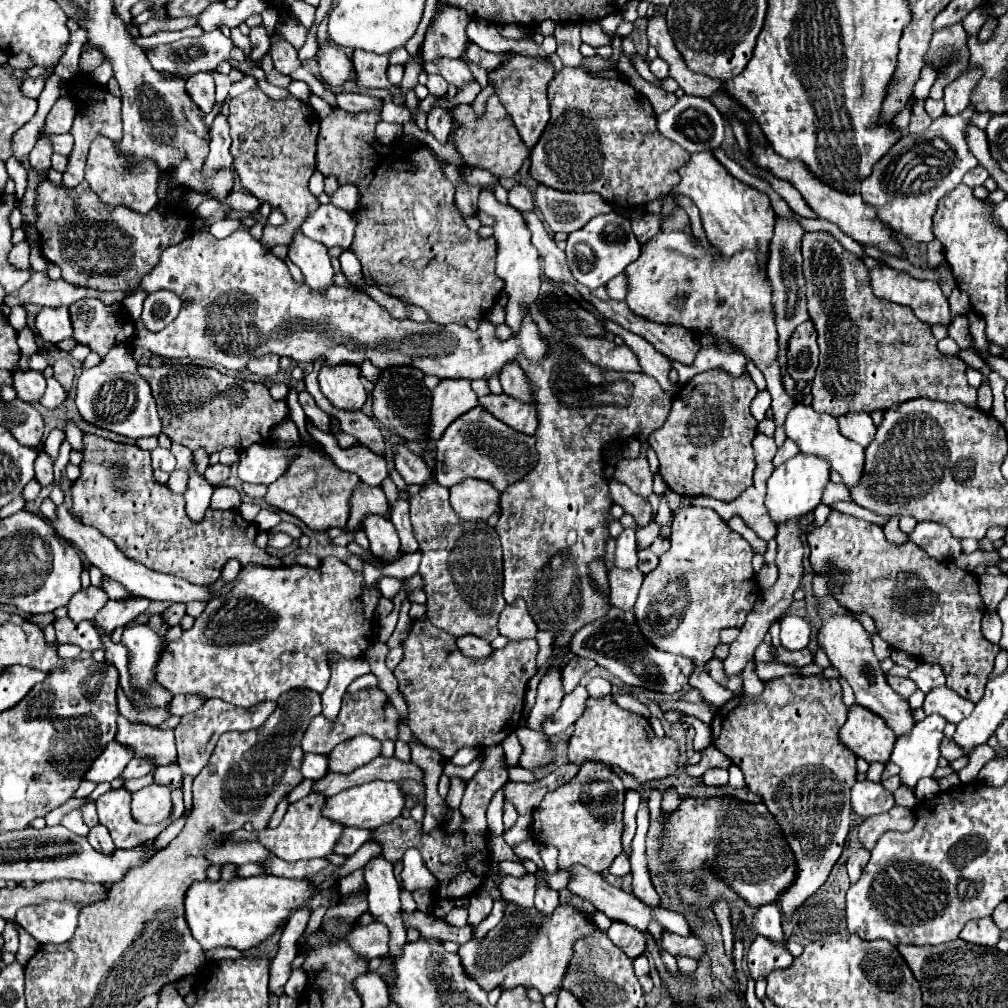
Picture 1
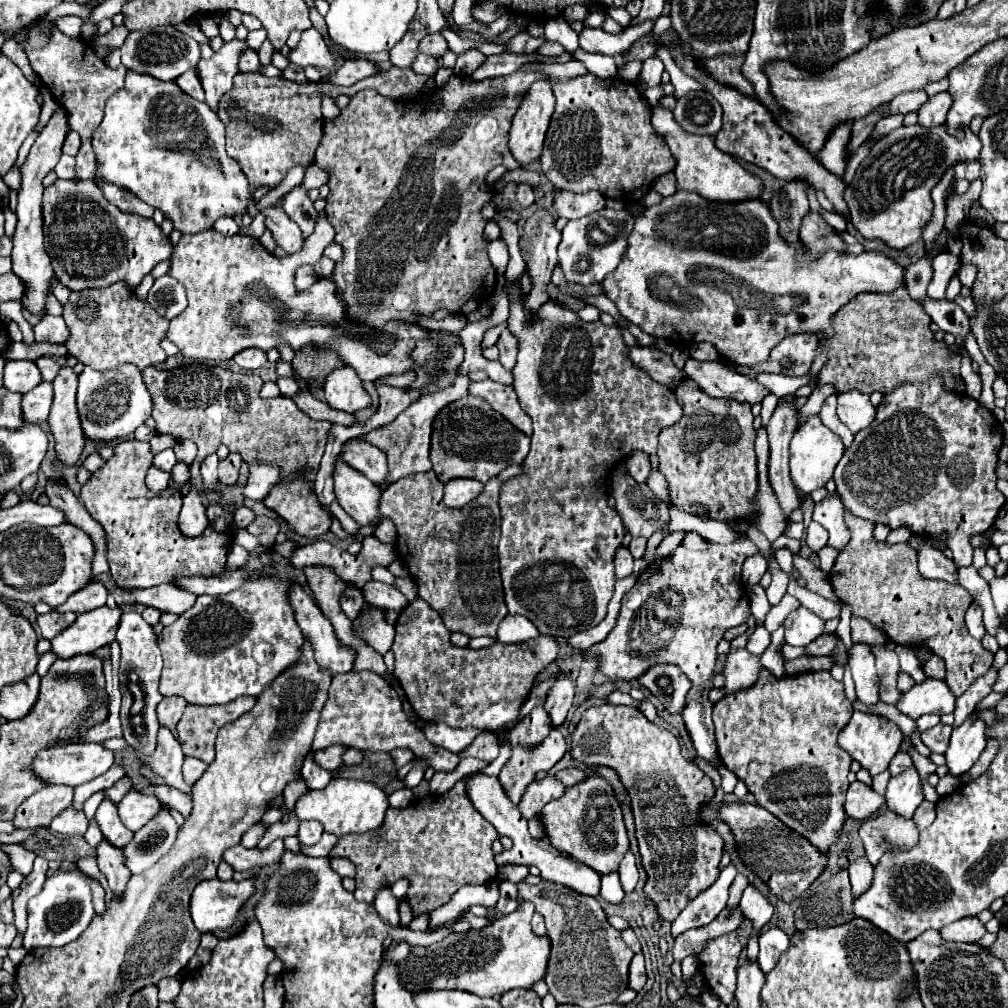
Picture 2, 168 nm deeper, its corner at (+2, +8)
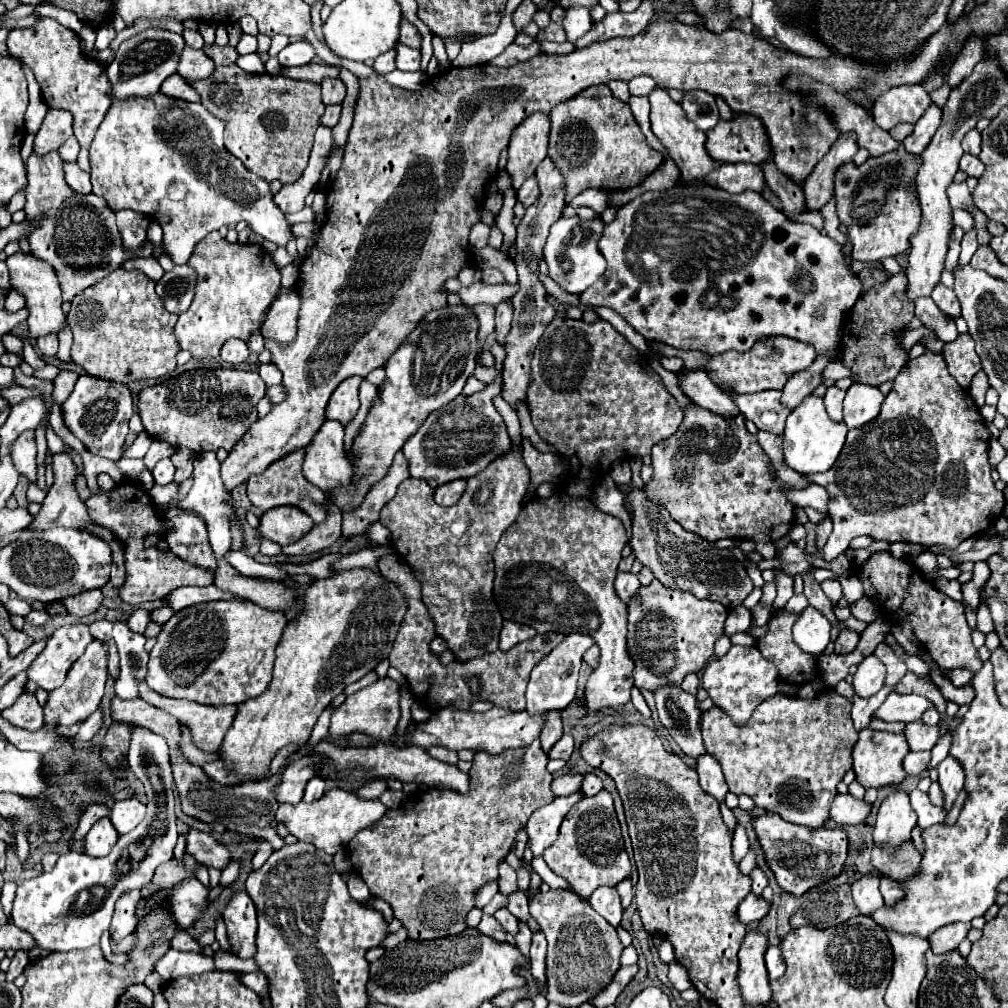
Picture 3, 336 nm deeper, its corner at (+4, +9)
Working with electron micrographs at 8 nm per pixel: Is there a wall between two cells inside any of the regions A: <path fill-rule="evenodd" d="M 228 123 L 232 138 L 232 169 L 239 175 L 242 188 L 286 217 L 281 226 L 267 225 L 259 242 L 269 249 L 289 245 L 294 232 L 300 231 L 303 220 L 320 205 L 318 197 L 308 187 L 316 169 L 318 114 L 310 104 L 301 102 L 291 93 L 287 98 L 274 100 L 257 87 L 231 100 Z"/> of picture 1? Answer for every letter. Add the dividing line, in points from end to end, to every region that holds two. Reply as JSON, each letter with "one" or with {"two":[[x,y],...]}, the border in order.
{"A":"one"}

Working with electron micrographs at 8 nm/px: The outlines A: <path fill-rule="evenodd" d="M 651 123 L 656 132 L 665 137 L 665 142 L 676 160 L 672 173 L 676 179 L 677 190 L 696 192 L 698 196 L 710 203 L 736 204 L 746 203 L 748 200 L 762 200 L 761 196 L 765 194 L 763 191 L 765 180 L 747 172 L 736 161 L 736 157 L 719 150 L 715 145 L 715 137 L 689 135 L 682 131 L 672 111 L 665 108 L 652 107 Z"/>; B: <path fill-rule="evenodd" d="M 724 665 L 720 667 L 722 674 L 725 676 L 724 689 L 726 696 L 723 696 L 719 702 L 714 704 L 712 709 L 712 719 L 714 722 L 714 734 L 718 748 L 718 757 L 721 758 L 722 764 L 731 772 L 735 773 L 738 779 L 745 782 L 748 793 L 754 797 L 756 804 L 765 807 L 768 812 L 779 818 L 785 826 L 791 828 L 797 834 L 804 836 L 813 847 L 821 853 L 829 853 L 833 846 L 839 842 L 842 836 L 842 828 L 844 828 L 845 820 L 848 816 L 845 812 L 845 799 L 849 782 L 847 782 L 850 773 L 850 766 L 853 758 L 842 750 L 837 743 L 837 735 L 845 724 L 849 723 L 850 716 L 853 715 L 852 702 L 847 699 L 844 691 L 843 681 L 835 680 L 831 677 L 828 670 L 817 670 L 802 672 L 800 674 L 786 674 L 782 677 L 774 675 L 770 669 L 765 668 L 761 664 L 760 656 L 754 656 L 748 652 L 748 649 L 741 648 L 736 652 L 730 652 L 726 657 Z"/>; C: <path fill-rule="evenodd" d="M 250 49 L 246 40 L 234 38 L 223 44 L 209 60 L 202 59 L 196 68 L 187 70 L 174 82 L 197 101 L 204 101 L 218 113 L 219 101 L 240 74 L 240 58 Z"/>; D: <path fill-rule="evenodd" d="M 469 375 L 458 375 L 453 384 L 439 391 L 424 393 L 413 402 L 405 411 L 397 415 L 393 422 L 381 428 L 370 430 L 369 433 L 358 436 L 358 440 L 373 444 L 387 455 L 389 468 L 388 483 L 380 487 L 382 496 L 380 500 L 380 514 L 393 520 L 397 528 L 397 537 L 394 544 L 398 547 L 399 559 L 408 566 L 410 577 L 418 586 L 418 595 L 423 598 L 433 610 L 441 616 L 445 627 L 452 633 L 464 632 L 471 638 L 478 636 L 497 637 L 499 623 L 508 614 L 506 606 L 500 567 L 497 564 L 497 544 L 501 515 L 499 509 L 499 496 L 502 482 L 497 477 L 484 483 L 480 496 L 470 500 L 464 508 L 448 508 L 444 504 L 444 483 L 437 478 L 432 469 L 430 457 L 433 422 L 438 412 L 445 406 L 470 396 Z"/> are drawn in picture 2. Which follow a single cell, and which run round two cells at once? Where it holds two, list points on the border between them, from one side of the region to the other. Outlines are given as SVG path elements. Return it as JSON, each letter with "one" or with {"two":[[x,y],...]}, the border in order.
{"A":"one","B":{"two":[[763,666],[751,685],[726,694]]},"C":{"two":[[196,68],[204,92],[204,101]]},"D":{"two":[[431,469],[399,477],[382,491]]}}

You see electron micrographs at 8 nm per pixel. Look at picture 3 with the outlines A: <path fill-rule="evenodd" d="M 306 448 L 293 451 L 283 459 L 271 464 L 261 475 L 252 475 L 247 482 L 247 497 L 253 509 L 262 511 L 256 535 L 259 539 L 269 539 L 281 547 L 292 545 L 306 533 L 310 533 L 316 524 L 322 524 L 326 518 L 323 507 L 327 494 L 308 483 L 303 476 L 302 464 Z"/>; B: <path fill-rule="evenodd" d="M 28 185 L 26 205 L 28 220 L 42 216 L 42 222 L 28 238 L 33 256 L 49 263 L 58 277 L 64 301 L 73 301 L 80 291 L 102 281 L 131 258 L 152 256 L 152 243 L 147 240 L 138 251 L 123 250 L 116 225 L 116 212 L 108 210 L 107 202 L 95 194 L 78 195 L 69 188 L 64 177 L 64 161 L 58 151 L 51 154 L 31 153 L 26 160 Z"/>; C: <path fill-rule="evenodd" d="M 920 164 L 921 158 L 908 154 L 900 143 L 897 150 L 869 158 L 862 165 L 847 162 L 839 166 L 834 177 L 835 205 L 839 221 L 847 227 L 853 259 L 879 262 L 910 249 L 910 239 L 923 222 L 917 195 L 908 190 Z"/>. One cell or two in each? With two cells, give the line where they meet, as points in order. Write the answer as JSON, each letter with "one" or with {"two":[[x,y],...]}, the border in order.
{"A":{"two":[[263,512],[282,505],[295,506],[316,523]]},"B":"one","C":"one"}

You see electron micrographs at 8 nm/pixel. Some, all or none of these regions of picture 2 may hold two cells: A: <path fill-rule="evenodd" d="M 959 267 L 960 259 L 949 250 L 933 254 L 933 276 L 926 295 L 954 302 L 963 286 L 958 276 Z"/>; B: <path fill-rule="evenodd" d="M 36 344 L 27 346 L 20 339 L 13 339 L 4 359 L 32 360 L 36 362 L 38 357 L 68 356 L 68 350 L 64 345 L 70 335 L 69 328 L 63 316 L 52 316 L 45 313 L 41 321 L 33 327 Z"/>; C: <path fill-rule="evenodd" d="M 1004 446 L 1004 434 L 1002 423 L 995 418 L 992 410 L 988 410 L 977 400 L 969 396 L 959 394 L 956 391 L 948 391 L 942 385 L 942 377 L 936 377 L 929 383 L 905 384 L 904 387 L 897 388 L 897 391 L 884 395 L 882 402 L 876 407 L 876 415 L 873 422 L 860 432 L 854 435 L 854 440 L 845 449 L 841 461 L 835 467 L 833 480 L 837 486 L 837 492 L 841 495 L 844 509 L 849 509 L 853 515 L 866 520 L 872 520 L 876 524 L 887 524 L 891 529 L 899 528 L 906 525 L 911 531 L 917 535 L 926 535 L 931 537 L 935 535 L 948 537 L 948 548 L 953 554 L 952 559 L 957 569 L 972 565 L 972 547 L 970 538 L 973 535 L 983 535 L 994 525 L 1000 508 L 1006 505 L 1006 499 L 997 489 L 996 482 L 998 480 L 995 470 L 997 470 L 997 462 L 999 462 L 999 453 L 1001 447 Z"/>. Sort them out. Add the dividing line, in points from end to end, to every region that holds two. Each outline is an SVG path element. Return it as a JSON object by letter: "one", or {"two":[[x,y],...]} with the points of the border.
{"A":{"two":[[957,273],[951,277],[946,285],[944,291],[945,298]]},"B":{"two":[[36,343],[50,342],[63,343]]},"C":"one"}

